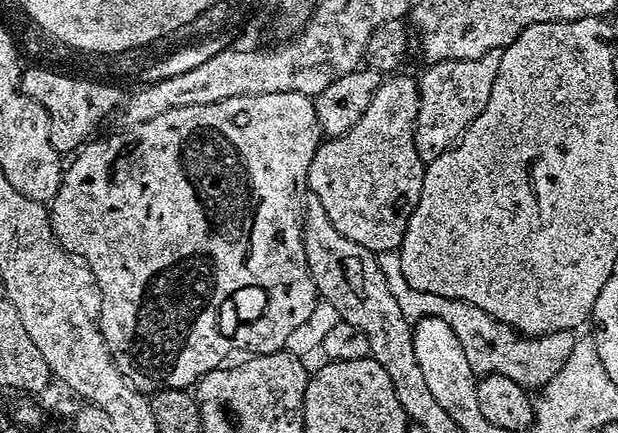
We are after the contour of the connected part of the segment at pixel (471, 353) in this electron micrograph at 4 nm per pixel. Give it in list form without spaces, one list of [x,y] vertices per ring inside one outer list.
[[[399,250],[381,251],[378,258],[382,277],[386,277],[386,285],[390,285],[390,293],[394,293],[394,301],[398,301],[404,316],[409,321],[417,321],[427,316],[442,318],[446,321],[461,341],[470,369],[477,377],[501,375],[510,377],[510,381],[514,381],[522,388],[542,389],[552,380],[554,373],[558,373],[558,369],[566,365],[566,357],[570,357],[577,340],[577,336],[572,331],[555,331],[549,335],[525,337],[510,325],[490,317],[490,313],[474,305],[414,289],[402,273]]]

